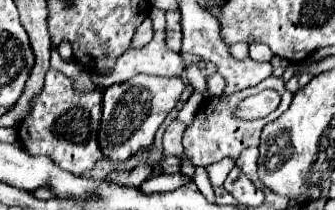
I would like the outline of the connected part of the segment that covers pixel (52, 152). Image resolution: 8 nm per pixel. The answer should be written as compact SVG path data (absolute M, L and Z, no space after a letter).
M49 69L45 75L45 87L33 101L31 115L17 127L19 141L31 155L47 155L61 169L83 175L87 173L103 155L97 145L97 129L101 123L101 99L103 91L77 91L73 79L61 71Z

